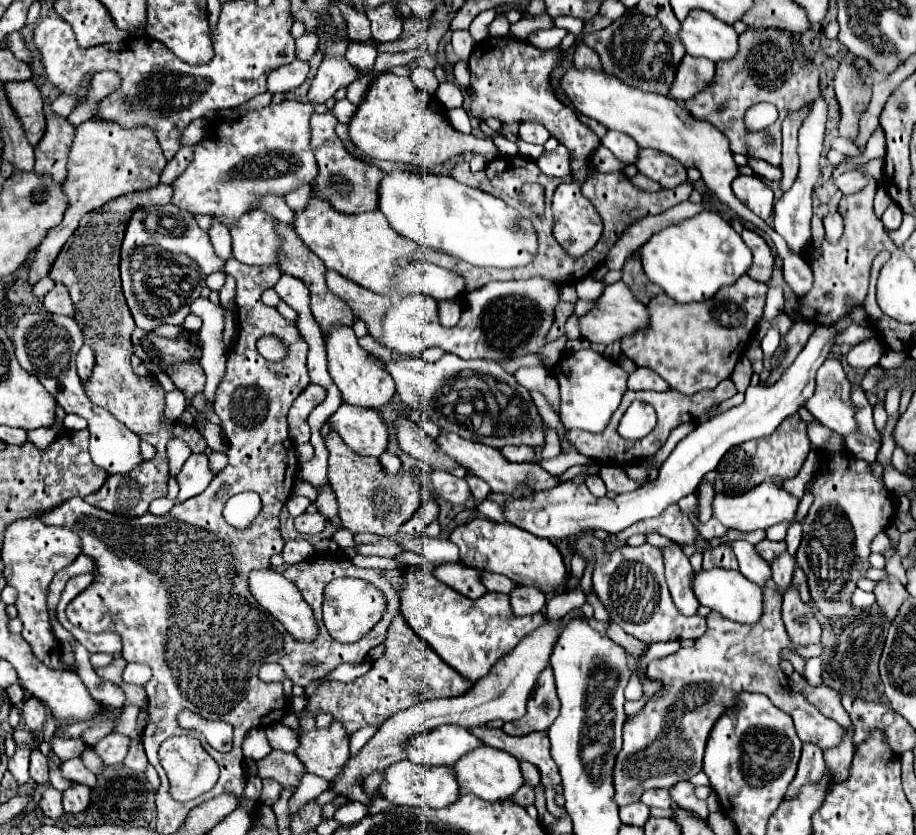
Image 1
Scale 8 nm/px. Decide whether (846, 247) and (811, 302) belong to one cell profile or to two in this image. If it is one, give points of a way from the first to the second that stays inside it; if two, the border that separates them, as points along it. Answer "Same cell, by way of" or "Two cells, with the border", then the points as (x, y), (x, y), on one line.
Same cell, by way of (828, 272)

